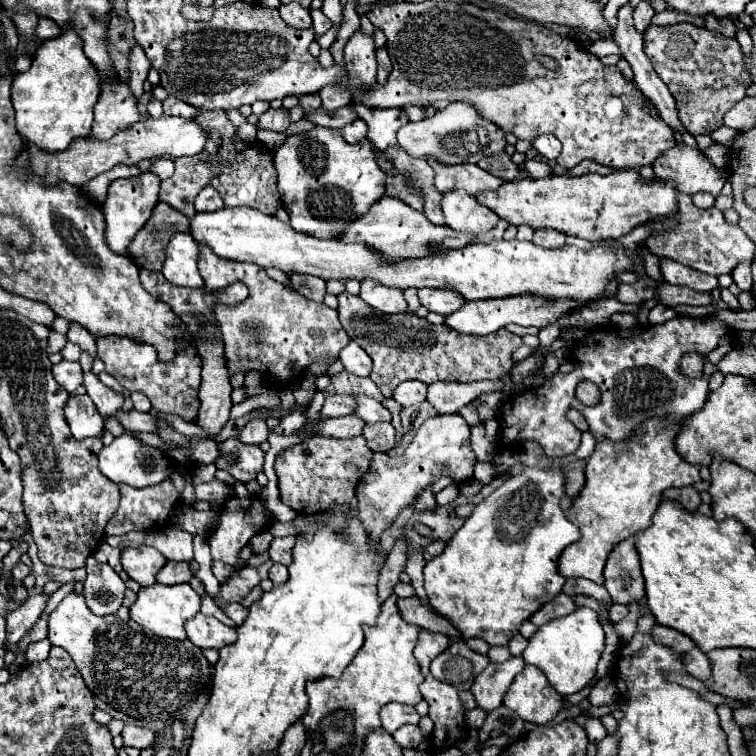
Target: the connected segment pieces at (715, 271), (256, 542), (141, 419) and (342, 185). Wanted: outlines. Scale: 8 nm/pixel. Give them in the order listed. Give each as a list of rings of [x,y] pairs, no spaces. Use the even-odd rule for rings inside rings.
[[[681,194],[679,212],[675,220],[679,220],[677,226],[669,228],[663,234],[653,234],[645,240],[645,244],[649,244],[649,248],[653,248],[657,256],[673,258],[675,262],[681,262],[709,276],[731,274],[737,268],[737,264],[751,262],[755,258],[755,244],[747,238],[747,234],[739,226],[727,224],[723,212],[719,212],[717,208],[707,210],[697,208],[689,194]]]
[[[263,531],[259,534],[255,534],[255,536],[250,540],[249,545],[254,553],[259,554],[269,549],[272,540],[273,536],[270,532]]]
[[[117,410],[113,414],[119,424],[129,432],[129,430],[137,430],[137,432],[153,432],[155,424],[153,424],[153,418],[151,414],[145,414],[145,412],[137,412],[137,410]]]
[[[313,128],[309,132],[289,136],[285,144],[275,152],[275,170],[277,170],[277,188],[285,210],[289,214],[289,224],[297,232],[311,234],[315,238],[337,240],[347,226],[353,224],[359,216],[363,216],[377,200],[385,196],[385,172],[381,172],[375,150],[369,140],[361,140],[357,144],[347,144],[339,130],[329,128]]]

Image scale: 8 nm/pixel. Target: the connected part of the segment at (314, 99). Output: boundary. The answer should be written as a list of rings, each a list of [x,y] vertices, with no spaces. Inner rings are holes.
[[[319,94],[301,96],[301,98],[299,98],[299,106],[303,106],[303,110],[305,110],[305,116],[307,116],[307,114],[315,112],[315,110],[321,106],[321,98],[319,98]]]

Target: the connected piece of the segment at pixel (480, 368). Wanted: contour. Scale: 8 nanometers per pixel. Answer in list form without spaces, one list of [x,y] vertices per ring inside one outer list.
[[[341,292],[337,298],[339,320],[349,338],[371,356],[373,372],[369,378],[377,384],[385,398],[391,398],[397,384],[405,380],[419,380],[425,384],[503,380],[515,366],[513,352],[523,346],[523,340],[509,334],[505,328],[489,336],[461,334],[445,328],[445,324],[435,326],[413,314],[381,314],[349,292]]]

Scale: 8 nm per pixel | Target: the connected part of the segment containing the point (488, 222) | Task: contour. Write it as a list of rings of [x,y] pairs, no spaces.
[[[465,190],[443,192],[441,210],[445,216],[445,224],[463,232],[473,232],[473,234],[491,230],[499,220],[499,216],[493,210],[479,204]]]

